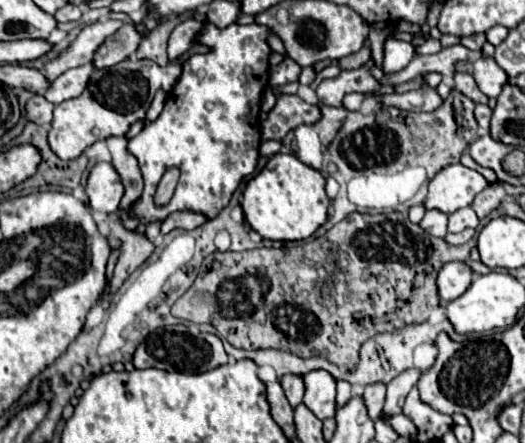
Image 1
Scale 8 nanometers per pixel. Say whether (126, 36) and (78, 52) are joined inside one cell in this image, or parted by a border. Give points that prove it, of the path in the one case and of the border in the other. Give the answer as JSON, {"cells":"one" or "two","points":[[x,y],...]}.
{"cells":"two","points":[[93,62],[97,49],[101,48],[101,45],[105,42],[105,39],[107,39],[107,37],[111,37],[113,33],[116,33],[126,22]]}

